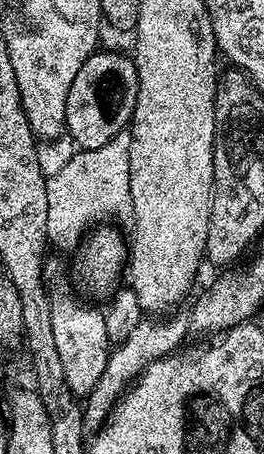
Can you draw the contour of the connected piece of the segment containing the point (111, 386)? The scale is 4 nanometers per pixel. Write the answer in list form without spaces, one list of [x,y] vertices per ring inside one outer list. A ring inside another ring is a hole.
[[[173,314],[168,318],[142,318],[139,326],[135,326],[135,331],[127,338],[127,342],[116,345],[110,351],[107,370],[103,370],[103,378],[95,382],[95,390],[91,390],[91,394],[83,400],[83,419],[86,429],[100,429],[121,397],[137,383],[137,379],[143,375],[145,368],[151,362],[161,360],[164,356],[174,355],[184,345],[181,343],[184,342],[185,335],[190,335],[191,332],[189,318],[185,314],[177,315]]]

